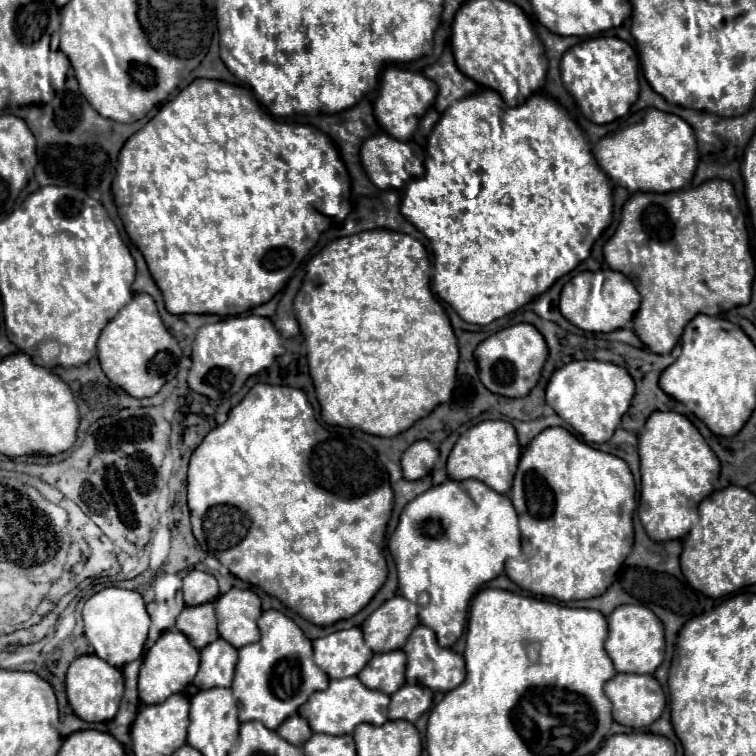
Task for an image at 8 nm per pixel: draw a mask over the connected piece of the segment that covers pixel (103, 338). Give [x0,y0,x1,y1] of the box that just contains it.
[97,293,183,399]

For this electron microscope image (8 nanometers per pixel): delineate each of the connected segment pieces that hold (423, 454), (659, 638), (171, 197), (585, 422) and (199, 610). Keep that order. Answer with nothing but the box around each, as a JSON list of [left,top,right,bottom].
[[401,441,439,481],[605,605,665,675],[111,79,352,315],[545,361,635,443],[177,603,219,649]]

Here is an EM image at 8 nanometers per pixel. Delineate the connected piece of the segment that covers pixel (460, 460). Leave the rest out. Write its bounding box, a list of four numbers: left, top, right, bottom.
[447,421,521,493]

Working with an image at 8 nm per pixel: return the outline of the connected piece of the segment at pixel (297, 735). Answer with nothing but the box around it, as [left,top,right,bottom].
[277,715,313,747]

